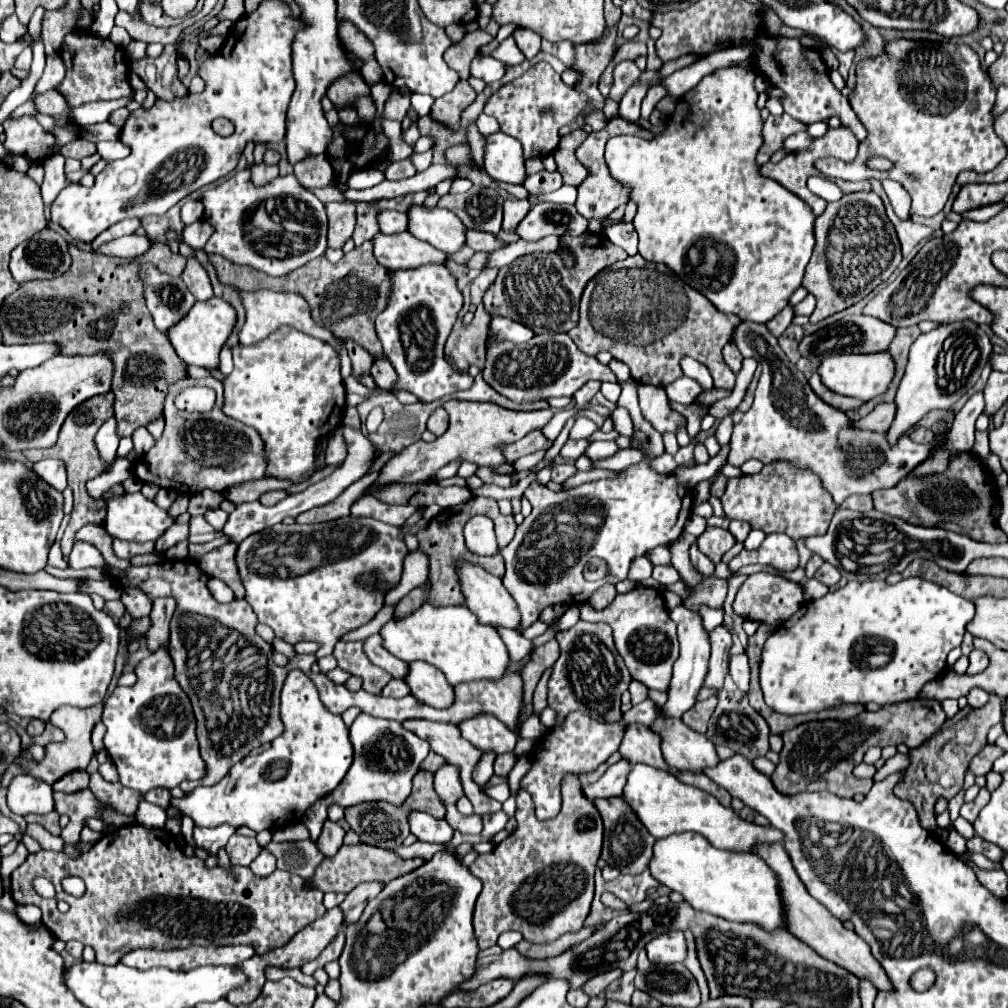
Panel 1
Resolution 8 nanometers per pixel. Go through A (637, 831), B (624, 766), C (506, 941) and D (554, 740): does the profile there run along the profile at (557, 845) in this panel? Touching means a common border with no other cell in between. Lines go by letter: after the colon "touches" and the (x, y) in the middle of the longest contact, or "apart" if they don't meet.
A: touches (602, 826)
B: touches (586, 795)
C: touches (508, 931)
D: touches (560, 798)

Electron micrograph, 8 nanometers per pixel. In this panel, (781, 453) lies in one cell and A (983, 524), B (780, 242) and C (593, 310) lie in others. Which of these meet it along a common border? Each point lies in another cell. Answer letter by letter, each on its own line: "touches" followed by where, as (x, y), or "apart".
A: touches (890, 487)
B: touches (753, 321)
C: touches (734, 331)

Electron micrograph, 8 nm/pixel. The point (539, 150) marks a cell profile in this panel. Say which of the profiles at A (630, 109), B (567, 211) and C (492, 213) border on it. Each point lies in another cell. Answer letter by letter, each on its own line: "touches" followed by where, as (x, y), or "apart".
A: apart
B: apart
C: apart

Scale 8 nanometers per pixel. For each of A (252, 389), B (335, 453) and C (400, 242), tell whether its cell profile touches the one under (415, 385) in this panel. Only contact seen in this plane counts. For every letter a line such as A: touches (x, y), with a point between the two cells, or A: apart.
A: apart
B: apart
C: touches (419, 267)

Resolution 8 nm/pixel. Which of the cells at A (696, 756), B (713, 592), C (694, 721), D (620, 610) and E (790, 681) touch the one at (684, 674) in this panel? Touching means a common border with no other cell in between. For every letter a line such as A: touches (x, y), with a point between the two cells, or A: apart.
A: touches (668, 718)
B: touches (690, 608)
C: touches (688, 709)
D: touches (678, 647)
E: apart

